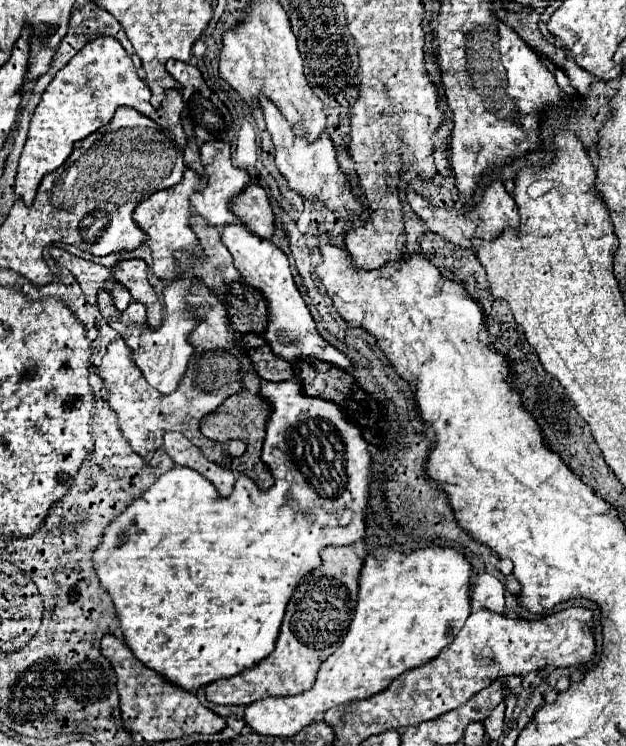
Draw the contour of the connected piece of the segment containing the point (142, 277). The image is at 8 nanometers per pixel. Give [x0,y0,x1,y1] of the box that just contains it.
[113,259,161,329]

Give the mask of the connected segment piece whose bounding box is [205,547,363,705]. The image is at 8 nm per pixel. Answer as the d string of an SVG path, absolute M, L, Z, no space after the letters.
M327 547L321 559L323 565L301 581L295 597L287 605L275 651L235 677L225 677L207 685L205 693L209 701L219 705L249 705L271 695L297 695L313 687L319 665L341 645L347 625L353 619L357 575L363 565L353 547Z

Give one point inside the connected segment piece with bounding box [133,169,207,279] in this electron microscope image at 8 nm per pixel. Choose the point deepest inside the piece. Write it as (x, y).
(165, 216)

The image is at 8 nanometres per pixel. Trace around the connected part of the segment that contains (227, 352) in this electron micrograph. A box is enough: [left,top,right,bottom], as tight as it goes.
[99,285,255,461]

